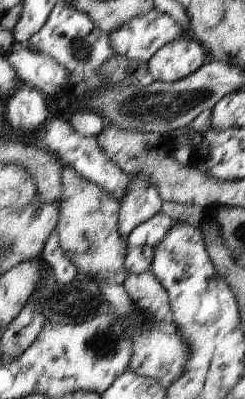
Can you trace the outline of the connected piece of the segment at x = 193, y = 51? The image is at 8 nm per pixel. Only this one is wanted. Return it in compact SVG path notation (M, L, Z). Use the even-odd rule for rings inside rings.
M187 35L159 48L146 64L155 81L173 83L197 72L206 57L201 43Z

